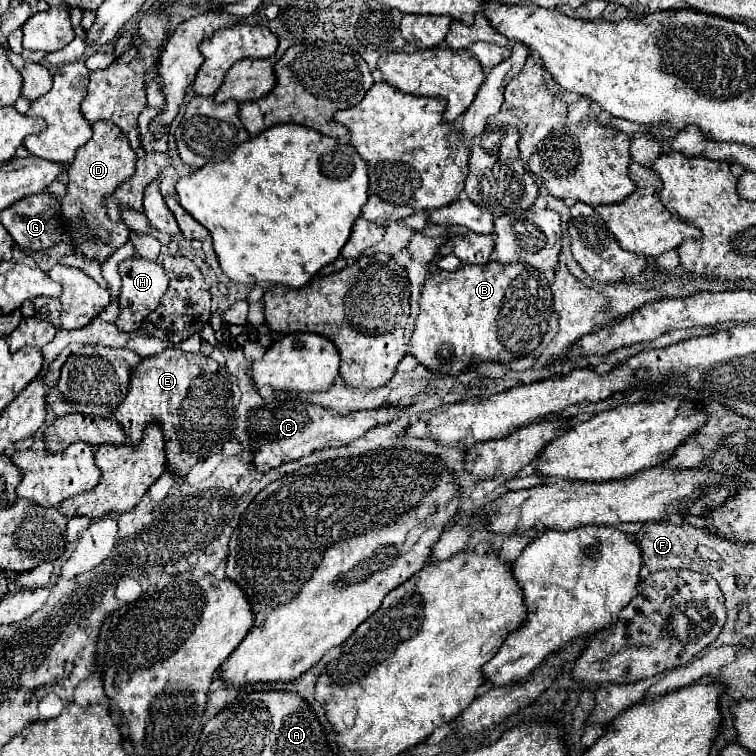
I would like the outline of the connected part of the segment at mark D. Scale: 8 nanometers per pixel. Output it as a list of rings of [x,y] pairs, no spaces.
[[[96,121],[92,125],[92,139],[76,151],[74,163],[68,167],[68,185],[66,195],[60,199],[64,233],[72,239],[76,251],[80,251],[86,259],[94,259],[100,265],[128,241],[130,229],[122,223],[114,223],[108,219],[104,209],[104,197],[114,193],[114,189],[134,175],[136,153],[128,145],[124,133],[106,121]]]

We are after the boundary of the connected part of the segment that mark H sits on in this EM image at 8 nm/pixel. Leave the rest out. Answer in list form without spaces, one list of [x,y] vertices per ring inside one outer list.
[[[144,257],[126,259],[126,261],[120,263],[118,269],[120,269],[120,277],[122,277],[122,289],[120,289],[120,297],[118,297],[120,315],[116,319],[116,327],[120,331],[132,333],[132,331],[136,331],[142,325],[144,317],[158,307],[162,295],[168,289],[168,277],[166,277],[166,271],[162,269],[160,263],[148,261]]]

